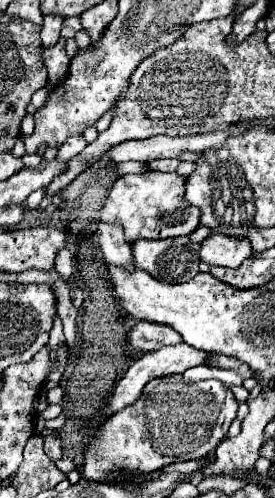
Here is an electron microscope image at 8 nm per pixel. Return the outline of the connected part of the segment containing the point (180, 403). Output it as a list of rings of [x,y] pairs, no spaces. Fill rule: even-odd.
[[[181,374],[163,376],[147,382],[143,394],[137,402],[113,414],[105,424],[97,430],[95,440],[85,450],[83,478],[95,482],[113,482],[123,474],[149,474],[161,470],[167,464],[183,462],[183,460],[199,460],[211,454],[219,442],[227,436],[231,422],[237,416],[237,400],[233,392],[219,380],[203,380],[203,382],[183,382]]]

